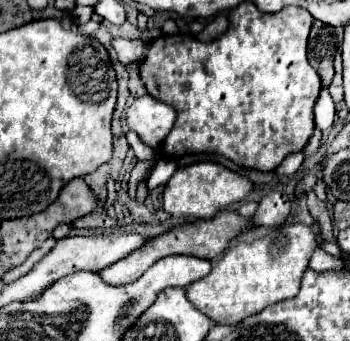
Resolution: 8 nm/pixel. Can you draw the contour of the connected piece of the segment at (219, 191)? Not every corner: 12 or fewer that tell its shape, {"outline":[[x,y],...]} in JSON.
{"outline":[[220,163],[178,169],[162,207],[210,219],[248,197],[254,183]]}

